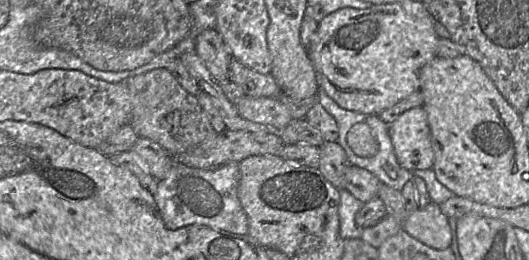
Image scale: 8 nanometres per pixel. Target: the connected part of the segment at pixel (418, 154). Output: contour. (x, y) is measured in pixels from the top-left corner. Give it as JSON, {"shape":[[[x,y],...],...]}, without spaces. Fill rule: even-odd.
{"shape":[[[410,109],[389,125],[398,163],[408,171],[432,169],[434,150],[425,110]]]}

